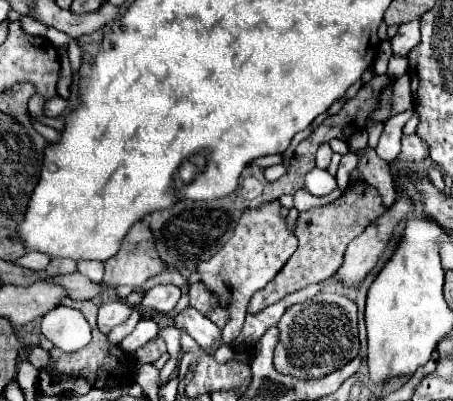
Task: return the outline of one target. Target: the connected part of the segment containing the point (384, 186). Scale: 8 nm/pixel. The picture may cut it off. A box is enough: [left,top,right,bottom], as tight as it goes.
[356,149,396,207]

